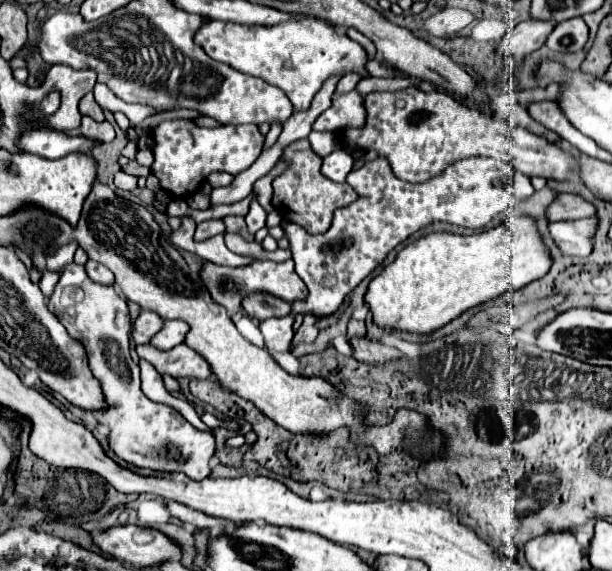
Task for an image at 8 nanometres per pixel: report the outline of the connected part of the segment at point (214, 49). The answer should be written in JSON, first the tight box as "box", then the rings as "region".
{"box":[193,17,365,111],"region":[[[315,17],[301,21],[289,19],[277,25],[241,25],[229,21],[209,21],[197,29],[193,41],[215,61],[231,65],[233,69],[261,77],[269,85],[279,87],[295,111],[309,109],[315,93],[321,89],[325,77],[357,71],[365,75],[365,49],[347,35],[335,31],[333,25]]]}

